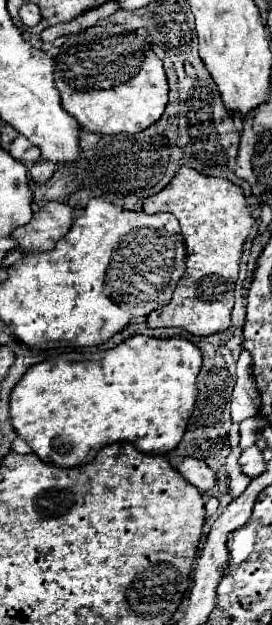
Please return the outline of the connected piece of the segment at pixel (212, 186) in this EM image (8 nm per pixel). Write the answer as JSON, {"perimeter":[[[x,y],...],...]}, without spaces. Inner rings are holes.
{"perimeter":[[[180,166],[172,182],[158,194],[144,200],[144,212],[170,212],[178,218],[186,244],[186,272],[168,306],[146,318],[150,328],[184,328],[194,336],[210,336],[230,326],[234,286],[242,244],[250,234],[254,218],[246,206],[240,186],[224,178],[212,178],[194,168]]]}

